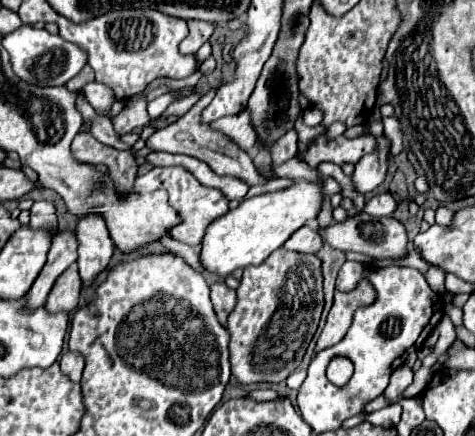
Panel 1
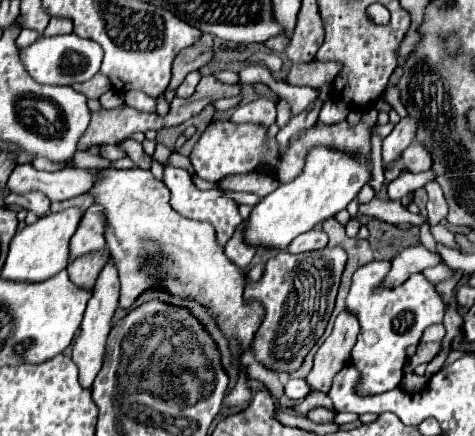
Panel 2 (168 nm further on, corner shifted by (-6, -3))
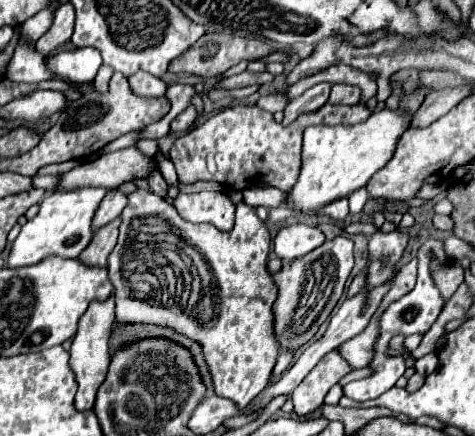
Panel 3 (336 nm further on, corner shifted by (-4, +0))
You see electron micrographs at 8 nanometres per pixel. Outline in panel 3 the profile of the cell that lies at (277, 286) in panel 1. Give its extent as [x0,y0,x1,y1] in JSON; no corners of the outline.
[273,237,353,349]

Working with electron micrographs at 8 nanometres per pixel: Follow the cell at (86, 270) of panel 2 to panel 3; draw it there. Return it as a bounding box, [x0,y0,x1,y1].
[79,217,121,265]

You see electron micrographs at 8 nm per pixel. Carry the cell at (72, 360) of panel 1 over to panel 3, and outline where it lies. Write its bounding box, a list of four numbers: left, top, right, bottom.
[69,297,115,411]

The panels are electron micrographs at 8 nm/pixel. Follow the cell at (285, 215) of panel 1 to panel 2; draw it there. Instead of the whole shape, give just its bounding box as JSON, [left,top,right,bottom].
[243,146,367,250]

